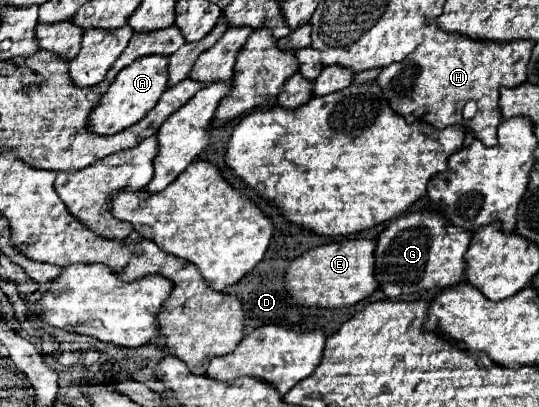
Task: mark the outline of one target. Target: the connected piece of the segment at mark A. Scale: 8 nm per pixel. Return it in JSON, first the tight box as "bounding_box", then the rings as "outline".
{"bounding_box":[88,54,168,134],"outline":[[[148,54],[144,58],[136,58],[116,76],[106,94],[100,98],[100,102],[92,110],[92,120],[88,126],[96,134],[116,134],[142,120],[156,106],[156,102],[166,90],[168,90],[168,56]]]}

